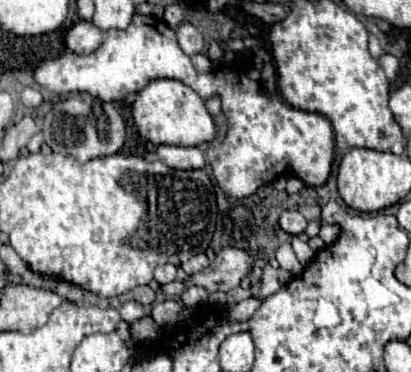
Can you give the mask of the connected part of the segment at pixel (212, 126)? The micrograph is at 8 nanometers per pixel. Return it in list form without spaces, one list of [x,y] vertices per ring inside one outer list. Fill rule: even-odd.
[[[156,79],[150,81],[136,97],[132,105],[132,115],[136,129],[142,137],[152,141],[154,145],[188,145],[198,147],[216,139],[220,125],[208,113],[204,99],[192,91],[188,85],[174,79]]]

